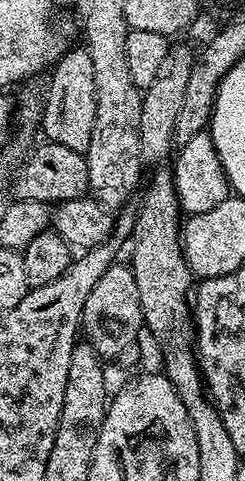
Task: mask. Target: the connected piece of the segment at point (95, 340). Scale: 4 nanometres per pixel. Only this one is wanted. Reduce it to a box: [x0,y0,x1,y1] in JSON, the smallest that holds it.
[80,264,144,360]

